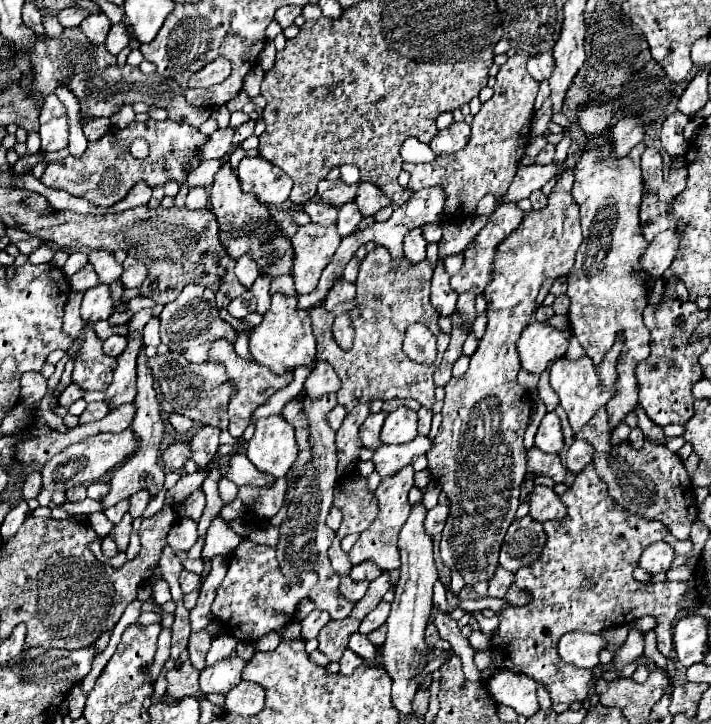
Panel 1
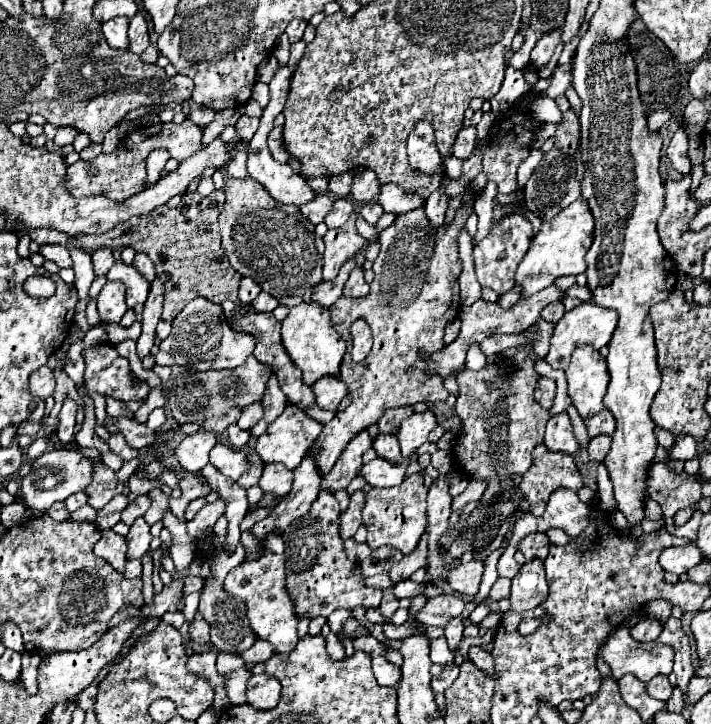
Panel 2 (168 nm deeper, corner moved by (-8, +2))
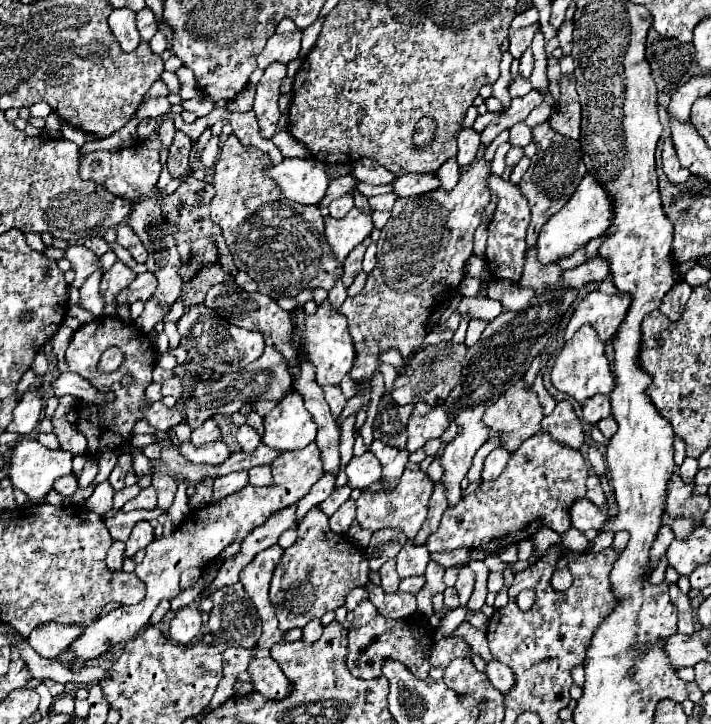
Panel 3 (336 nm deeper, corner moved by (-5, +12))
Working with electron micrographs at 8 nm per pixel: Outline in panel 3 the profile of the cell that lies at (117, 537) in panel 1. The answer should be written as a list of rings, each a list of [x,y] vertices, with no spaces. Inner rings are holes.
[[[147,520],[137,522],[135,528],[133,528],[133,532],[131,532],[131,536],[129,536],[129,540],[125,542],[125,546],[127,546],[125,548],[125,556],[135,556],[135,552],[141,550],[141,548],[145,548],[151,540],[153,540],[153,528],[151,528],[151,524]]]

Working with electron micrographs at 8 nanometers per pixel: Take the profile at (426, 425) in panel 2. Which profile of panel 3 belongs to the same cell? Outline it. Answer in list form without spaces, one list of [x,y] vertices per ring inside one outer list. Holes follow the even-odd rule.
[[[415,404],[413,414],[407,422],[407,452],[415,452],[423,448],[423,444],[431,438],[439,438],[447,428],[447,414],[441,406],[431,404]]]

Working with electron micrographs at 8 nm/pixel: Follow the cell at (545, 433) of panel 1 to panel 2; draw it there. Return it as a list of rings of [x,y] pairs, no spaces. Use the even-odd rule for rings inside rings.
[[[566,412],[556,414],[548,420],[544,444],[552,452],[566,452],[566,454],[578,452],[578,442],[574,438],[572,422],[570,422],[570,416]]]

